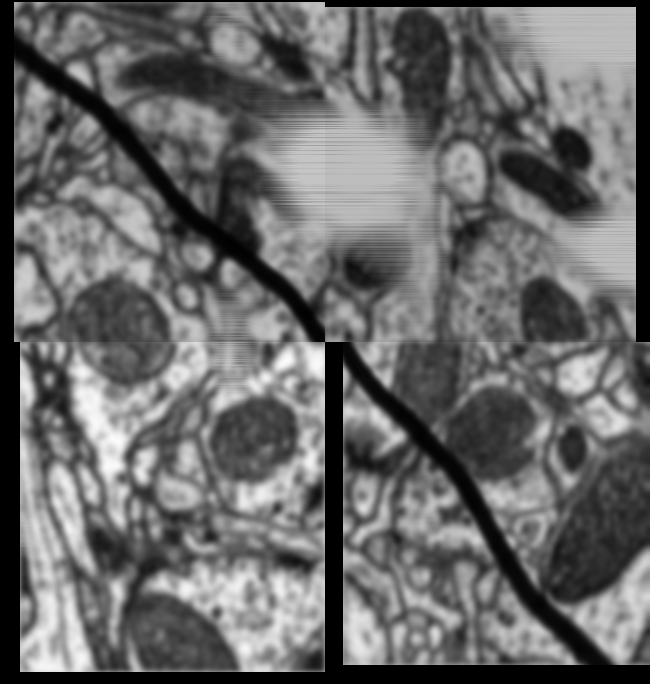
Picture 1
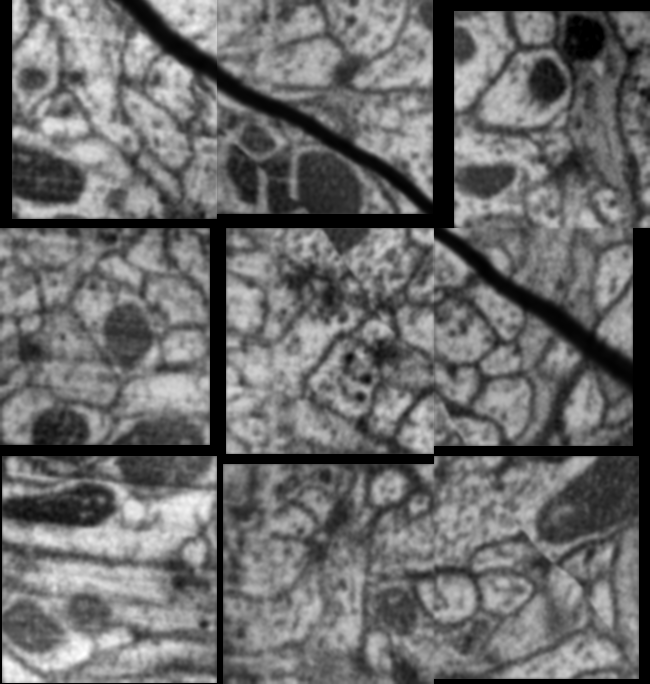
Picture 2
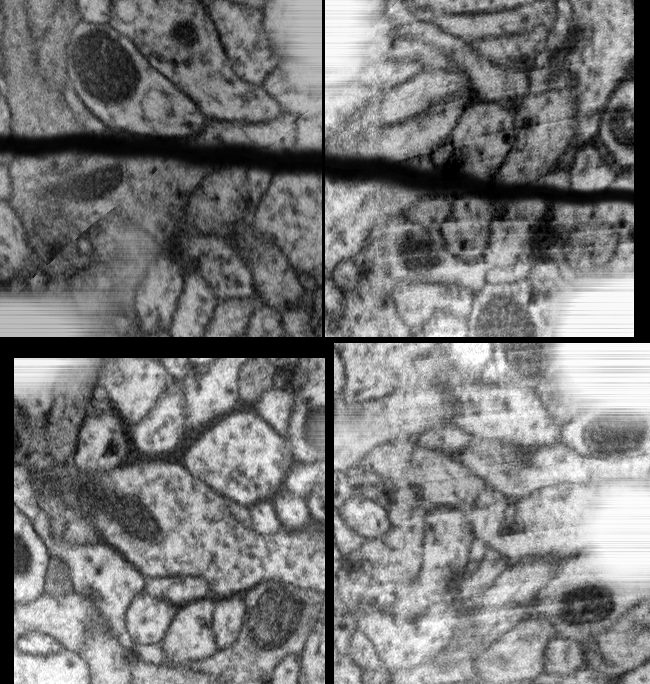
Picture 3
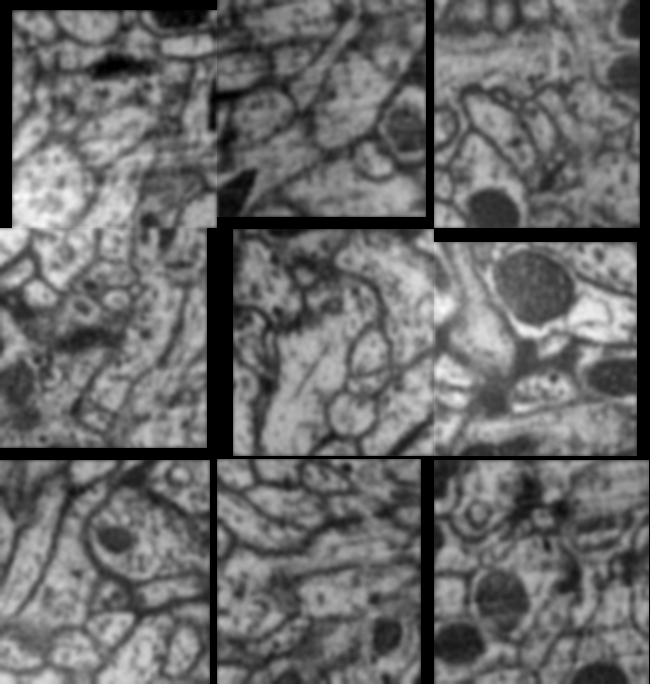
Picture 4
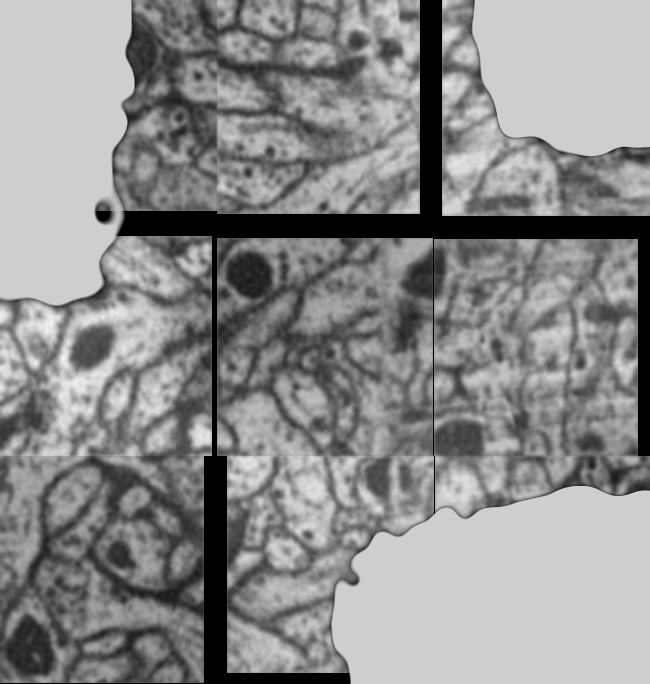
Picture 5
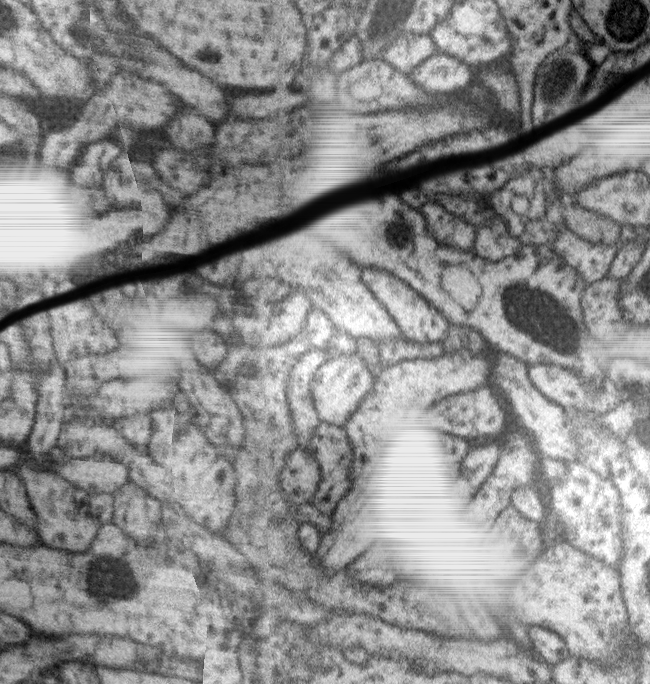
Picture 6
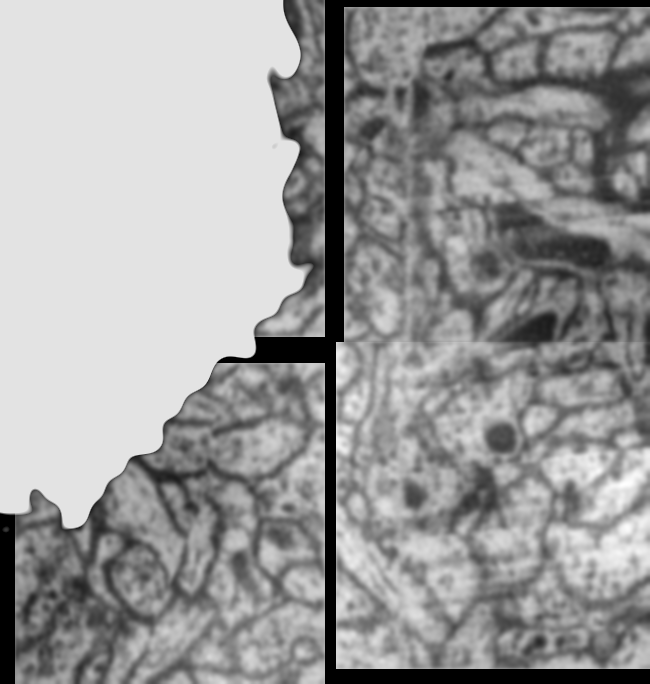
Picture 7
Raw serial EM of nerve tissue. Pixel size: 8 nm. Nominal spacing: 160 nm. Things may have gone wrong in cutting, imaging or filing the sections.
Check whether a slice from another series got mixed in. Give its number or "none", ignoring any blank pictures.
1

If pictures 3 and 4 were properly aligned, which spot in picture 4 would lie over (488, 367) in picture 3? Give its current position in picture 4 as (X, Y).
(463, 630)

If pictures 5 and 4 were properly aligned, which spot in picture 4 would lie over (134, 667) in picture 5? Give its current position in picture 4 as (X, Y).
(136, 654)

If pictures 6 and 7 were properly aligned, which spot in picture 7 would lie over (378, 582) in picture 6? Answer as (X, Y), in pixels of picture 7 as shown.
(293, 574)

